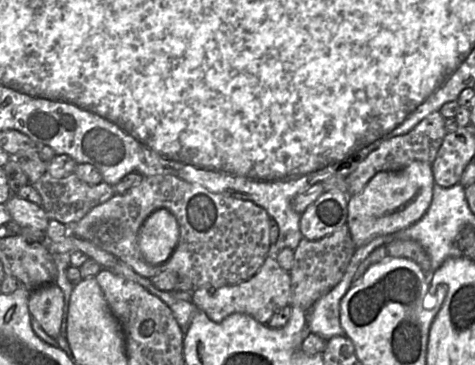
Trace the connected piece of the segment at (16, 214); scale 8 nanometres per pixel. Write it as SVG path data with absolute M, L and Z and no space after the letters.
M11 195L6 202L7 210L13 221L21 227L28 227L35 230L46 231L49 218L42 206Z

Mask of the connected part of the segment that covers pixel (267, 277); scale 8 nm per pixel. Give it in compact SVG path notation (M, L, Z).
M267 257L259 271L250 279L219 288L195 288L191 299L199 310L216 323L231 314L242 313L267 324L277 311L291 305L291 276L289 271L281 268L276 257Z

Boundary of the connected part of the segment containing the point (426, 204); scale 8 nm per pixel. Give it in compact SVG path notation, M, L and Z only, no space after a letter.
M414 161L397 171L377 173L360 193L348 196L346 226L355 245L361 247L376 237L398 232L418 222L431 205L434 186L431 164L423 161Z

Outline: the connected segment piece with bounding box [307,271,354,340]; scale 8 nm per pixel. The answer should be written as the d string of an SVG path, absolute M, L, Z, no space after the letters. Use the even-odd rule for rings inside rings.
M346 271L343 279L307 312L311 332L326 340L333 336L345 336L340 323L340 303L353 285L353 277L353 272Z

